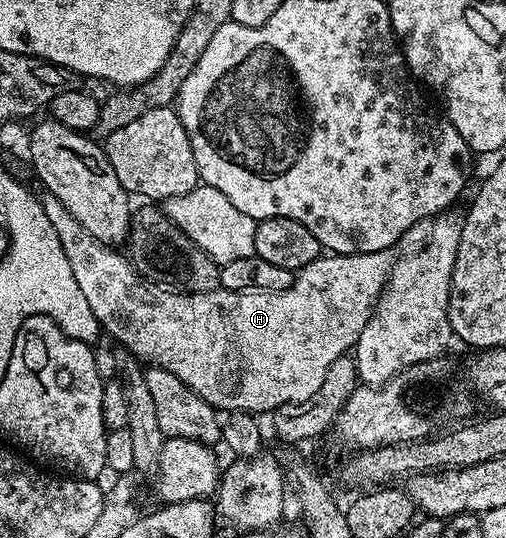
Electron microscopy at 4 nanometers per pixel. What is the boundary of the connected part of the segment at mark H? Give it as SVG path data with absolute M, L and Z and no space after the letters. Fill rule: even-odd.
M43 191L40 199L48 222L56 229L56 238L60 238L60 246L64 246L76 286L80 286L84 298L88 298L88 306L92 306L92 314L96 314L101 331L119 340L121 347L139 361L176 374L180 382L200 394L200 398L216 410L226 408L270 414L288 402L312 398L312 394L320 390L328 366L332 366L336 358L347 355L358 343L390 276L392 256L389 251L361 252L351 256L323 254L308 266L299 268L292 286L279 292L231 290L221 286L215 292L184 292L141 276L130 265L129 259L118 253L117 247L92 238L92 234L68 214L52 193Z

